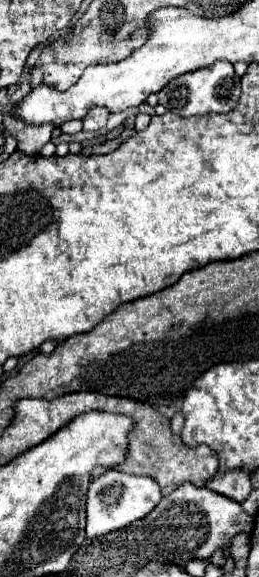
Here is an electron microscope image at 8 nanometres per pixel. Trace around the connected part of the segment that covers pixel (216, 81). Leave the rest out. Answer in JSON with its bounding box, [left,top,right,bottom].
[158,60,240,116]

